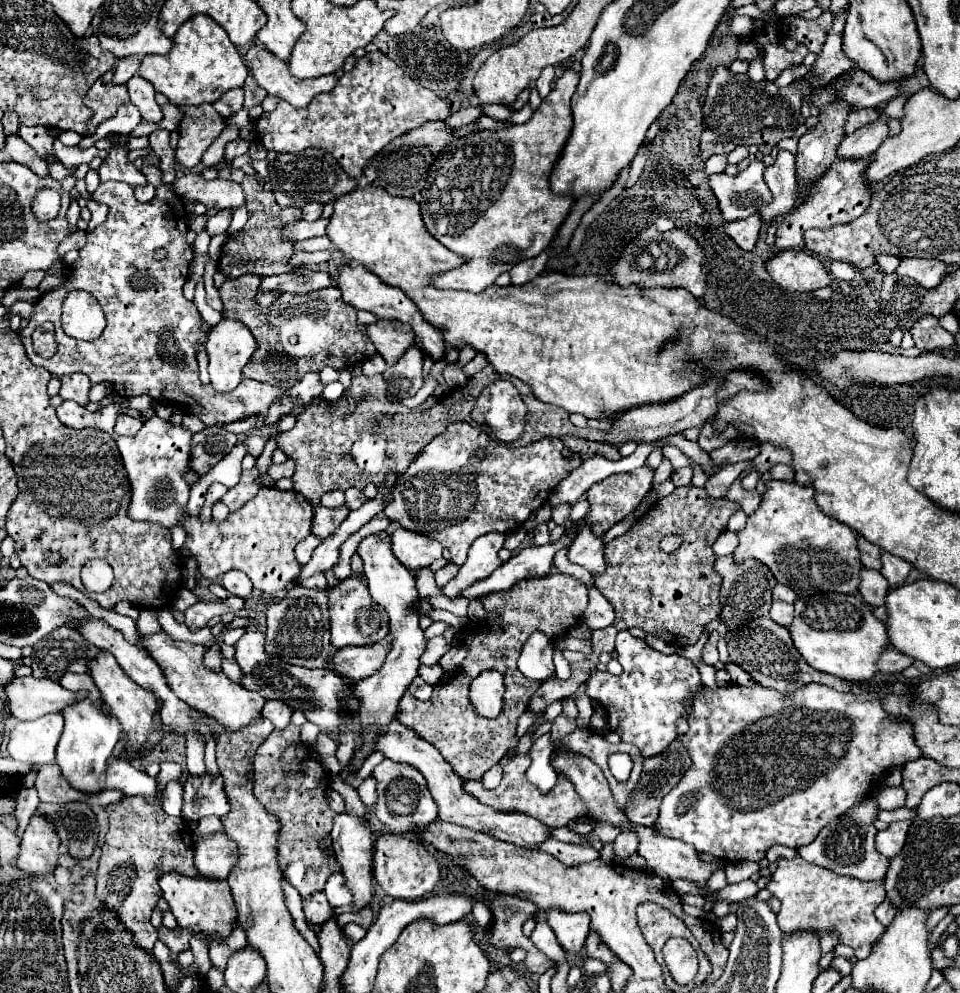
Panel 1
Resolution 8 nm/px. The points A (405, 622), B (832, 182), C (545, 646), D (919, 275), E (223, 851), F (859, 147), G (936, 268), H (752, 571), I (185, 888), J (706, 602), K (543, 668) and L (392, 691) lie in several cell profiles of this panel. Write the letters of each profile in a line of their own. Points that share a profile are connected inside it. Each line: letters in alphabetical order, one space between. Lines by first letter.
A L
B
C K
D G
E
F
H
I
J

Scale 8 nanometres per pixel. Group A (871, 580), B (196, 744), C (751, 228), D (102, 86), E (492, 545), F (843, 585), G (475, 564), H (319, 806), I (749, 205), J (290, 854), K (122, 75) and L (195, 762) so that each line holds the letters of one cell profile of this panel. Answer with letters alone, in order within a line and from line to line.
A
B L
C
D
E G
F
H J
I
K

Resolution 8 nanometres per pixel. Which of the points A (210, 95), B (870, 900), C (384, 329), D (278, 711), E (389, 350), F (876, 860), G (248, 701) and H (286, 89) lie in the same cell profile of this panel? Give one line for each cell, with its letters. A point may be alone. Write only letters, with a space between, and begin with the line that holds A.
A
B
C E
D
F
G
H

